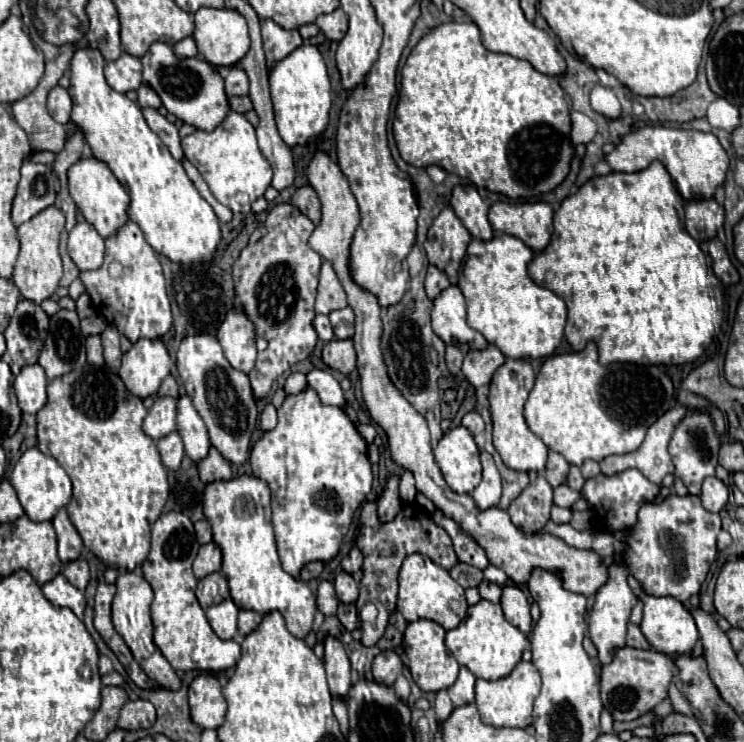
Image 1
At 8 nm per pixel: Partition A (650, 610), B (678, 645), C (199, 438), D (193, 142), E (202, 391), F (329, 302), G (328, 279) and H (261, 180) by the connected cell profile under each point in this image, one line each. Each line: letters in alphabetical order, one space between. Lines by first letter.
A B
C
D H
E
F G

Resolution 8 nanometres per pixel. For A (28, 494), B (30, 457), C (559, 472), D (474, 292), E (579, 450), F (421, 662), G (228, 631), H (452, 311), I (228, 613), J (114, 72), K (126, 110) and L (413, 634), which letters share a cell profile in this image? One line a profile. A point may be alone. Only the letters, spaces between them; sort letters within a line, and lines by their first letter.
A B
C
D
E
F L
G I
H
J
K

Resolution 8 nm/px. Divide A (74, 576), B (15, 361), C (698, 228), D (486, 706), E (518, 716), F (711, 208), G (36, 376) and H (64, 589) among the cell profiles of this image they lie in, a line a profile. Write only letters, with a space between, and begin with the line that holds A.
A
B
C F
D E
G
H

